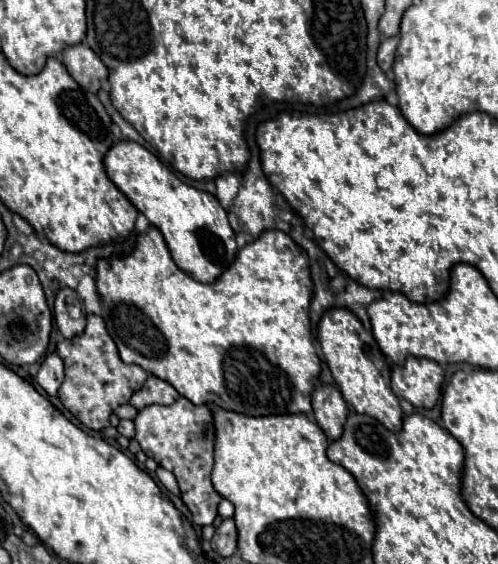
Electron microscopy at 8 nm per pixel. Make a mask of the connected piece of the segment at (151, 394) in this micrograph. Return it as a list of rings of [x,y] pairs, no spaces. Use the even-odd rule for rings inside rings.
[[[149,376],[145,386],[133,394],[131,402],[137,410],[143,410],[145,406],[151,406],[151,404],[171,404],[179,398],[179,392],[165,380],[157,378],[157,376]]]

